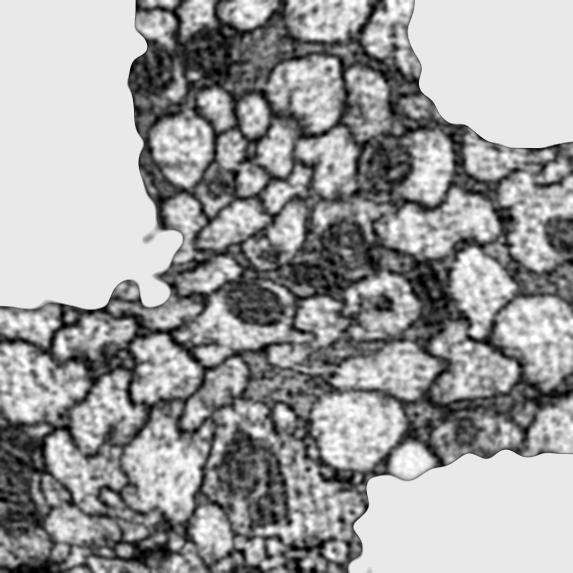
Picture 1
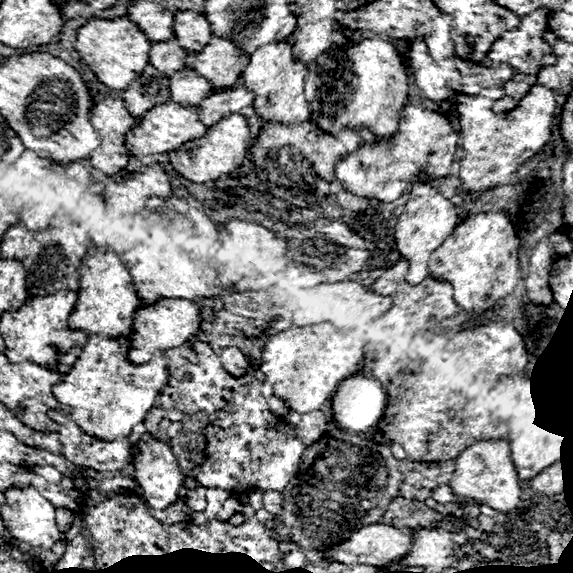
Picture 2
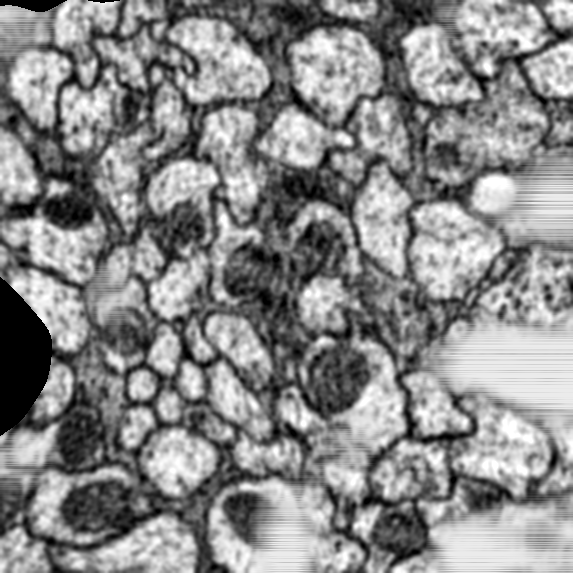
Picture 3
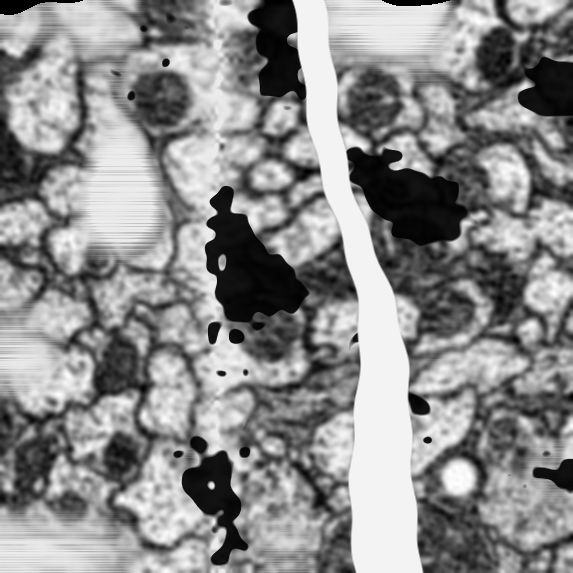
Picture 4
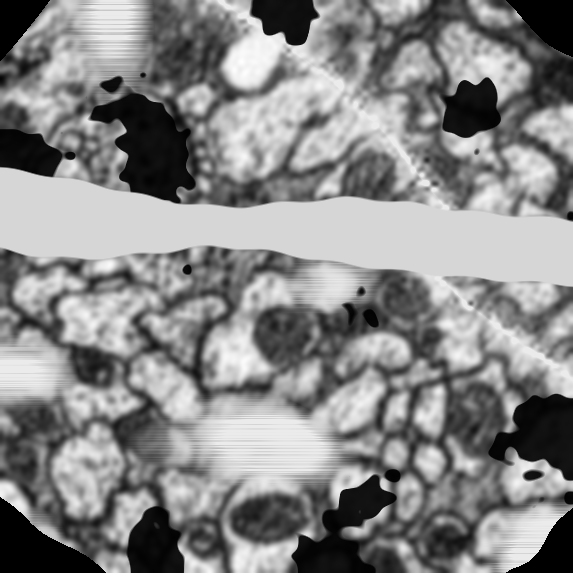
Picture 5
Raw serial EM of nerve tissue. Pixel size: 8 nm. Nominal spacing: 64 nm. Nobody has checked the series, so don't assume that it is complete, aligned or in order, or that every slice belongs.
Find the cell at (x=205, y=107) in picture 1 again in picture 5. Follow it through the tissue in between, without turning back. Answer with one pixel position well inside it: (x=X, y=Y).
(x=409, y=493)

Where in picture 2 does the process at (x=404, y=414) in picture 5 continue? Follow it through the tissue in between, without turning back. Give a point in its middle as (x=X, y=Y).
(x=187, y=88)

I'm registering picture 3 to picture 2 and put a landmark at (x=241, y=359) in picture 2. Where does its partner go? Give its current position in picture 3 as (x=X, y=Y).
(x=454, y=326)

